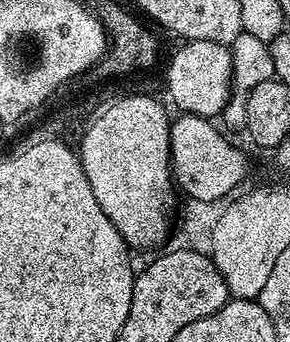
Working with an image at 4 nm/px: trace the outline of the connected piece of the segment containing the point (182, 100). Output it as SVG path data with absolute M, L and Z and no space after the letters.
M188 40L173 55L167 67L167 91L182 114L208 119L222 114L231 96L232 57L230 48L219 42Z

